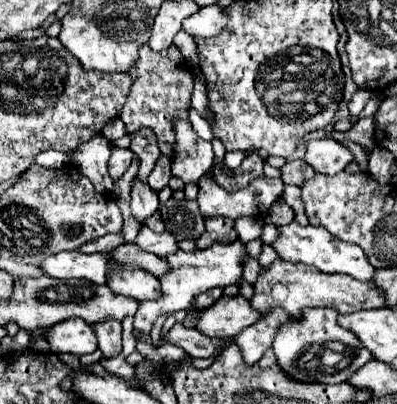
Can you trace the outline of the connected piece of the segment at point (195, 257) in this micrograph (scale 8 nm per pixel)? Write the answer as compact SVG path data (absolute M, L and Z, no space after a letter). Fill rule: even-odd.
M239 240L231 242L231 244L215 244L205 250L193 250L193 252L177 250L175 254L169 254L165 258L169 264L167 274L163 274L163 278L157 278L161 284L161 296L157 300L139 302L139 310L135 312L133 326L147 336L159 316L163 316L167 312L177 312L177 310L189 308L193 304L195 296L199 296L201 292L207 292L215 286L223 288L223 286L235 284L241 278L241 258L247 258L247 252L245 252L245 244Z

